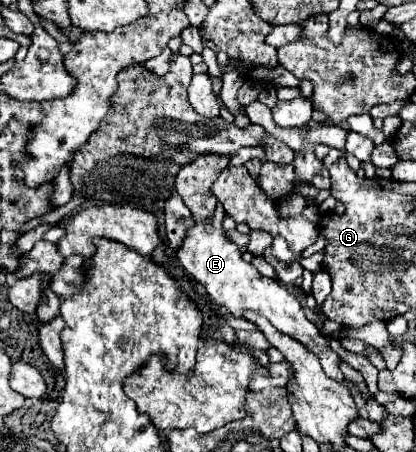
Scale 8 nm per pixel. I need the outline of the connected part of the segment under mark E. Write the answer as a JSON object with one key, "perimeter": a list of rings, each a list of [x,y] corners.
{"perimeter":[[[218,203],[211,217],[211,223],[195,223],[193,227],[187,229],[183,243],[175,253],[183,269],[207,289],[209,297],[217,305],[227,307],[235,317],[241,317],[245,309],[267,317],[279,331],[283,331],[285,335],[291,335],[293,339],[299,339],[301,343],[305,343],[305,347],[311,347],[311,351],[319,355],[323,371],[329,379],[343,381],[343,373],[339,369],[339,355],[333,353],[331,347],[327,345],[327,339],[319,335],[321,331],[317,329],[317,325],[305,317],[303,307],[299,305],[297,297],[291,295],[287,287],[279,285],[273,279],[263,277],[251,263],[245,263],[241,259],[239,247],[229,239],[227,231],[223,229],[223,219],[225,219],[223,207]]]}

